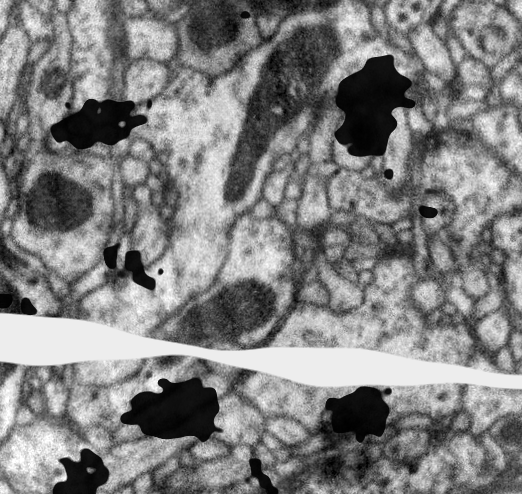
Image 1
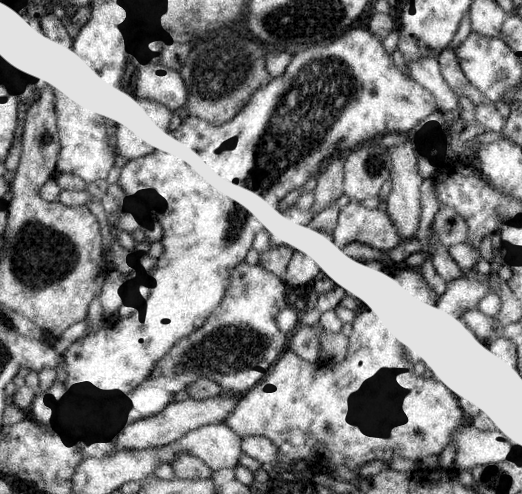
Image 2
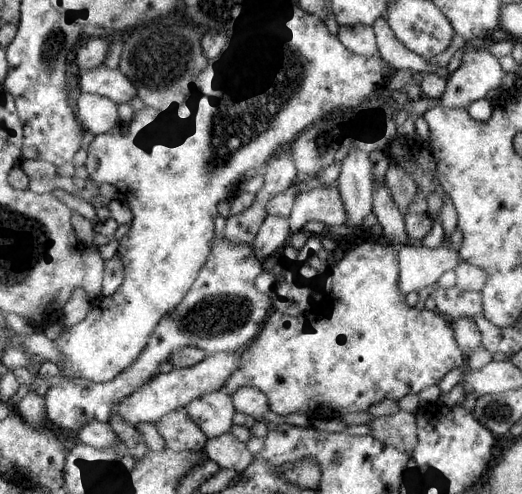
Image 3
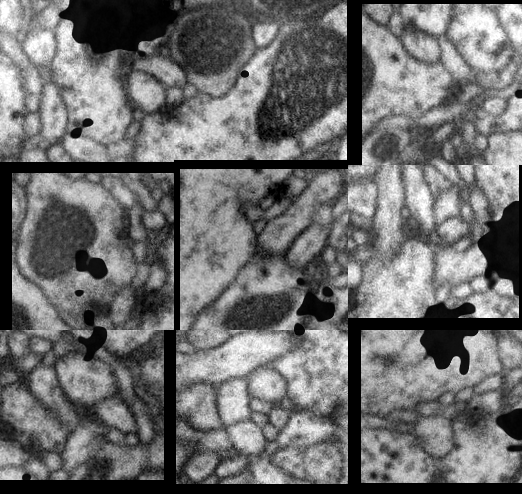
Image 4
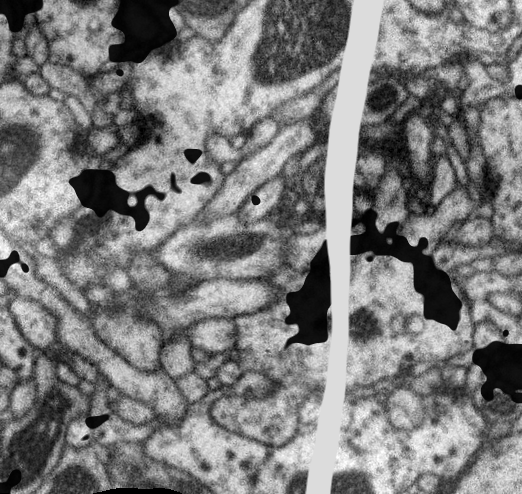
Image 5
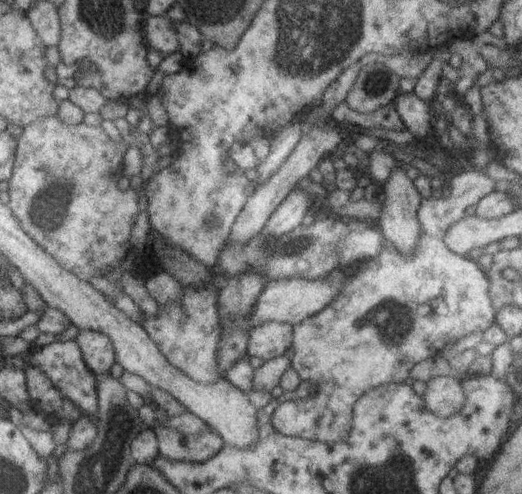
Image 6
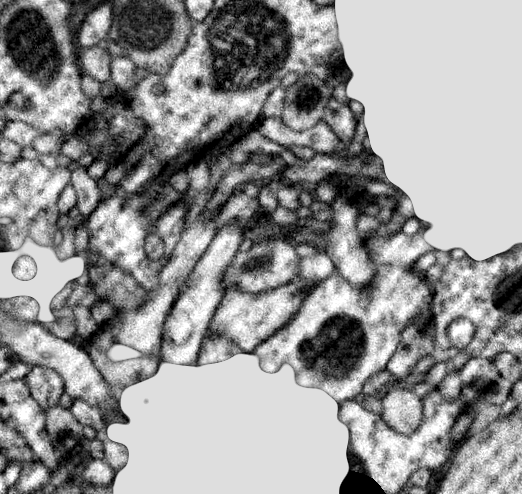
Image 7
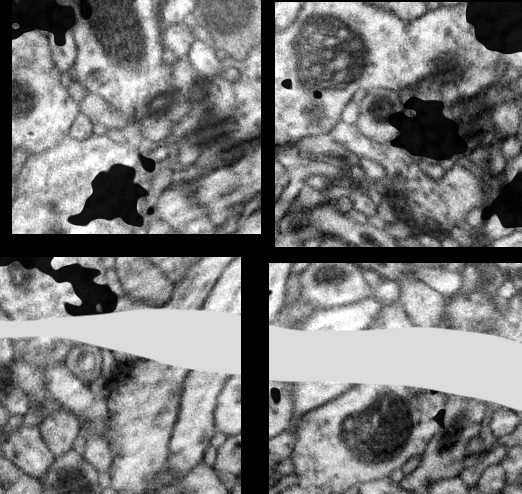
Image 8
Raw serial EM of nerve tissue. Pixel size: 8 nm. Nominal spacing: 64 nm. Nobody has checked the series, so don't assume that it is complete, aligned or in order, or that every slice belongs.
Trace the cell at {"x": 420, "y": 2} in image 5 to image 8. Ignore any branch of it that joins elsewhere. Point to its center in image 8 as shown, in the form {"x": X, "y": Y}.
{"x": 411, "y": 6}

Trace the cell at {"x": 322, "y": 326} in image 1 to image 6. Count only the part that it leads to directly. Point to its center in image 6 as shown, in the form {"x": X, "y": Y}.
{"x": 394, "y": 313}

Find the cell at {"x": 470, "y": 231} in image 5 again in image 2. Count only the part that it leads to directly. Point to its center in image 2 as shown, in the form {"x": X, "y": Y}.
{"x": 464, "y": 295}

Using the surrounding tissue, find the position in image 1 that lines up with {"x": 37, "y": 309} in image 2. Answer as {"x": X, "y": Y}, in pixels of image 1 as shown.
{"x": 52, "y": 257}

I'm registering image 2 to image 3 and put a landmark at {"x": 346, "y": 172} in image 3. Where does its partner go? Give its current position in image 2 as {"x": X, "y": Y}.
{"x": 396, "y": 196}

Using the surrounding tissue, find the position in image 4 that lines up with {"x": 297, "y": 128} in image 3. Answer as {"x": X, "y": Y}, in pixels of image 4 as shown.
{"x": 340, "y": 127}

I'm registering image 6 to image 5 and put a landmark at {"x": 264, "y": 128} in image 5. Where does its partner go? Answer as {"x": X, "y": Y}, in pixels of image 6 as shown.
{"x": 290, "y": 131}

